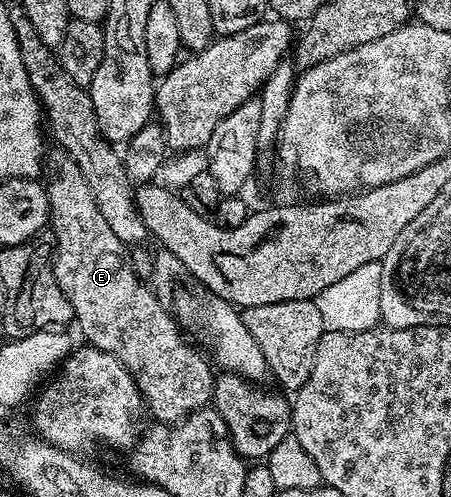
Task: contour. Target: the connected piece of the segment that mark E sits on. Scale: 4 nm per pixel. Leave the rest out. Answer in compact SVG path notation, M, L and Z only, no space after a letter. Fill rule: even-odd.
M54 149L54 152L49 152L48 155L48 175L50 171L50 183L45 184L46 196L48 197L48 205L50 206L50 221L48 224L49 230L54 230L54 243L52 242L52 262L54 265L54 276L60 285L60 289L64 293L64 297L68 297L68 301L74 310L73 322L78 323L78 327L82 330L82 335L87 344L96 349L100 349L104 353L112 353L112 357L116 357L124 366L128 368L131 375L138 383L138 388L142 394L145 406L155 416L153 417L157 422L167 425L177 424L179 421L191 415L193 411L198 411L200 408L207 406L214 398L214 380L216 378L216 371L208 362L207 356L197 351L188 340L182 336L182 331L178 328L179 320L165 307L164 304L158 300L158 295L153 291L153 286L147 285L140 277L133 272L132 261L130 260L130 252L127 244L120 241L120 237L116 237L116 233L112 233L112 229L108 225L108 221L104 221L104 213L100 213L100 209L96 205L96 197L92 197L92 189L88 189L88 181L84 181L84 173L80 173L80 169L76 165L76 161L72 161L72 157L66 154L61 149Z

